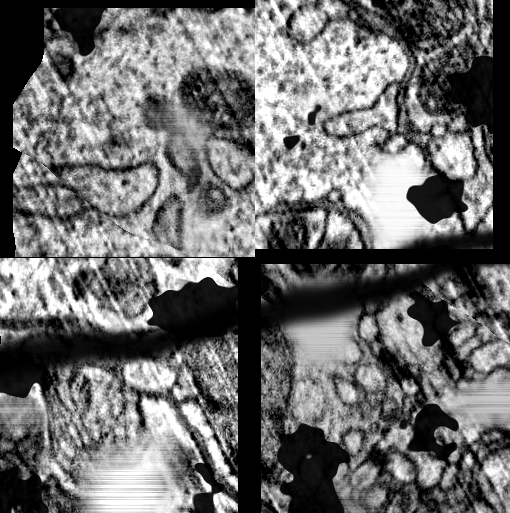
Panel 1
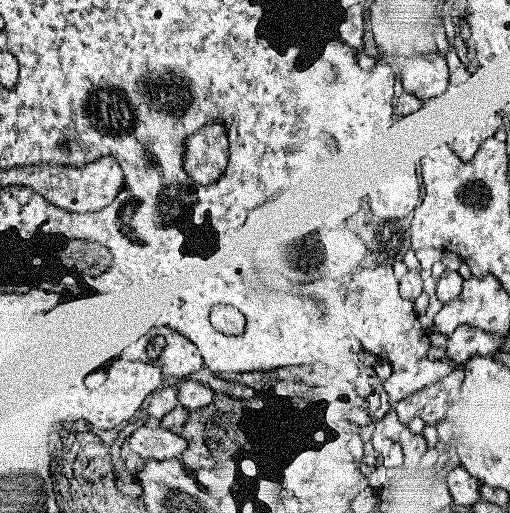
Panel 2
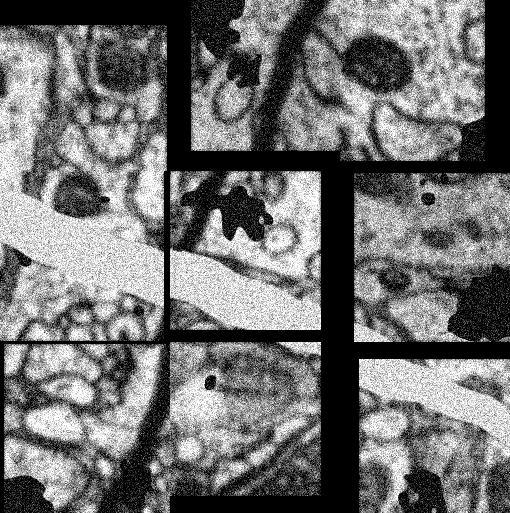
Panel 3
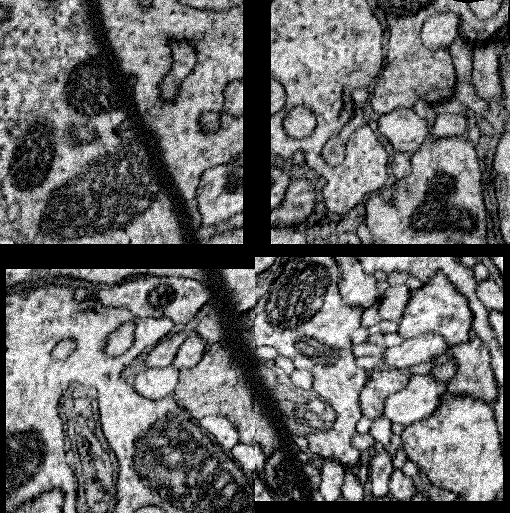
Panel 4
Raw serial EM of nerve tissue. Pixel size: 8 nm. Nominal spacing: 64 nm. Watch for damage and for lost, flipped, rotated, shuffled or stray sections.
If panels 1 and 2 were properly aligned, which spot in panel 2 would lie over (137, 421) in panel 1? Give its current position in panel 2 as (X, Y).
(147, 489)

